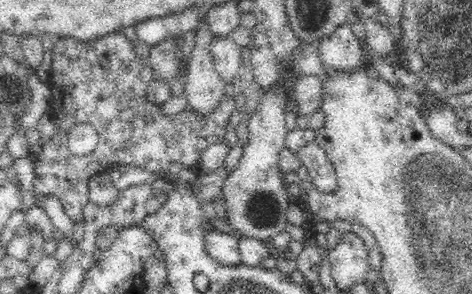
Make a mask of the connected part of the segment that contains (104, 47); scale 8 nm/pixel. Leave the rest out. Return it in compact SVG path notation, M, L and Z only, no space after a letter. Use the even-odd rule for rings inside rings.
M120 31L103 35L103 37L94 39L93 41L79 41L78 39L73 39L71 37L59 37L54 39L54 45L51 49L52 74L49 76L48 84L51 88L49 98L51 101L51 107L53 107L53 119L56 119L57 131L42 145L39 160L33 164L33 171L35 173L33 179L33 199L37 202L37 195L54 195L61 202L64 212L71 218L71 220L73 220L73 225L84 217L83 208L85 207L85 204L90 201L90 195L88 194L88 183L89 179L91 179L91 175L107 172L111 167L123 164L140 167L150 172L165 172L172 169L171 165L177 161L182 163L183 167L193 170L195 169L197 162L201 159L202 153L204 152L206 146L215 142L225 142L225 132L228 126L227 121L229 121L229 115L232 115L231 111L236 109L236 105L231 107L231 105L225 105L225 103L223 103L221 107L217 107L215 111L211 111L211 113L207 113L207 115L198 115L198 113L195 113L190 106L178 113L176 117L173 117L173 119L170 119L168 115L161 114L159 109L160 104L151 103L146 98L147 86L154 78L153 71L151 67L148 66L145 59L137 58L137 56L135 56L135 47L136 43L130 39L127 39L127 37L125 37L125 35L123 35ZM77 123L93 125L99 134L99 141L95 149L93 149L91 153L81 157L73 156L68 150L68 135L71 131L71 127Z

